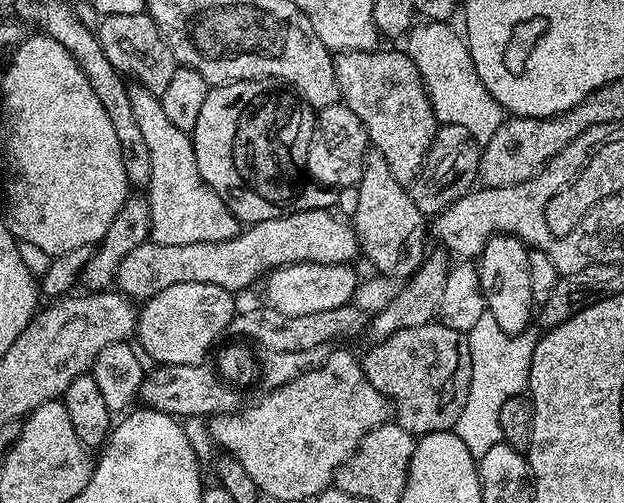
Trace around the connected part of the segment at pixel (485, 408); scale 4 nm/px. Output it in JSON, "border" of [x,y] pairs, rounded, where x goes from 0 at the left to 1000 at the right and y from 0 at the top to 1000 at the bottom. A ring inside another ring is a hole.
{"border":[[[779,622],[771,628],[771,636],[764,636],[764,644],[758,644],[755,656],[747,658],[747,668],[752,676],[752,708],[758,716],[758,740],[745,811],[739,811],[739,827],[732,827],[726,853],[764,915],[777,907],[790,883],[806,877],[803,809],[809,795],[845,775],[854,692],[862,684],[867,664],[857,652],[837,656],[833,664],[817,664],[803,652],[803,644],[796,644],[796,636],[790,636],[787,624]]]}

